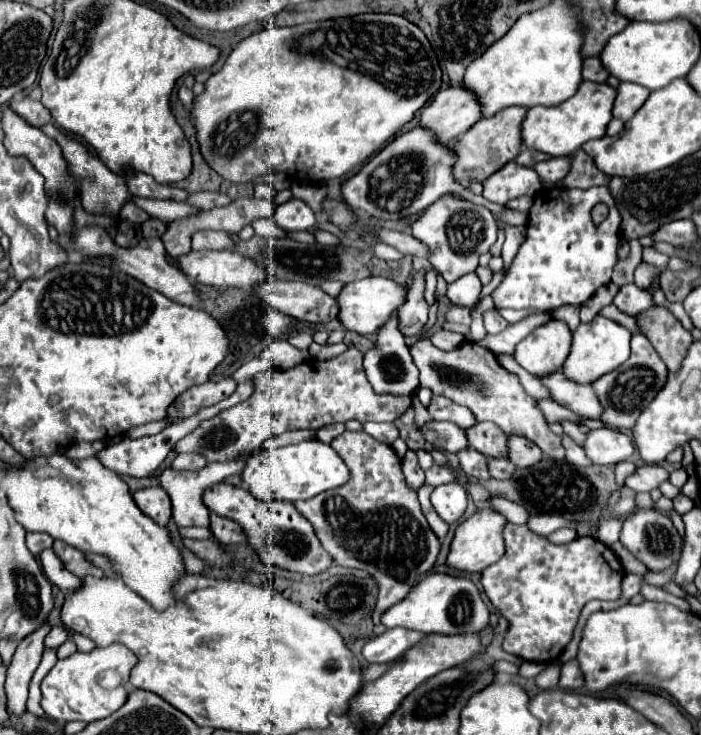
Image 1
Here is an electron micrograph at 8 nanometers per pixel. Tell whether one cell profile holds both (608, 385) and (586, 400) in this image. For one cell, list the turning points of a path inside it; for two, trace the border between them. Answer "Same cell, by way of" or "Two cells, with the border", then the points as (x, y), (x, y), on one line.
Two cells, with the border (591, 385), (593, 387), (593, 390), (596, 392), (597, 398), (600, 400), (601, 406), (604, 408), (604, 412), (601, 414), (600, 419)

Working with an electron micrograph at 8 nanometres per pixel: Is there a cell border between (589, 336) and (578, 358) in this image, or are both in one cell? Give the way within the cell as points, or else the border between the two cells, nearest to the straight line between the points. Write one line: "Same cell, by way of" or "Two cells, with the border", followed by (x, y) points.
Same cell, by way of (584, 347)

